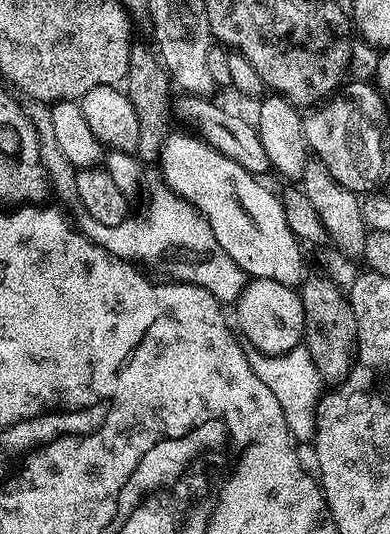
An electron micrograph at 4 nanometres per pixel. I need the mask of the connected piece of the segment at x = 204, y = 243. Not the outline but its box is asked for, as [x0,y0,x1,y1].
[27,102,247,304]

